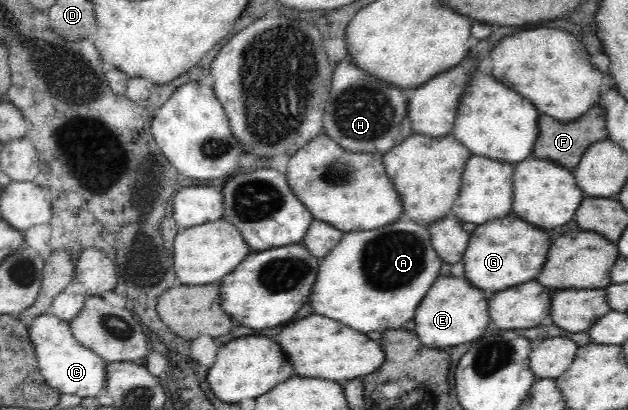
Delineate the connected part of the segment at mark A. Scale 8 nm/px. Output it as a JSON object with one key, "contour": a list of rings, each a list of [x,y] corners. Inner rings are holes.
{"contour":[[[402,218],[369,231],[343,232],[343,237],[333,251],[329,251],[319,261],[319,275],[311,289],[308,303],[313,308],[313,314],[331,317],[364,334],[398,330],[404,327],[406,321],[413,320],[419,301],[440,277],[442,263],[443,260],[431,243],[430,231],[415,220]]]}

